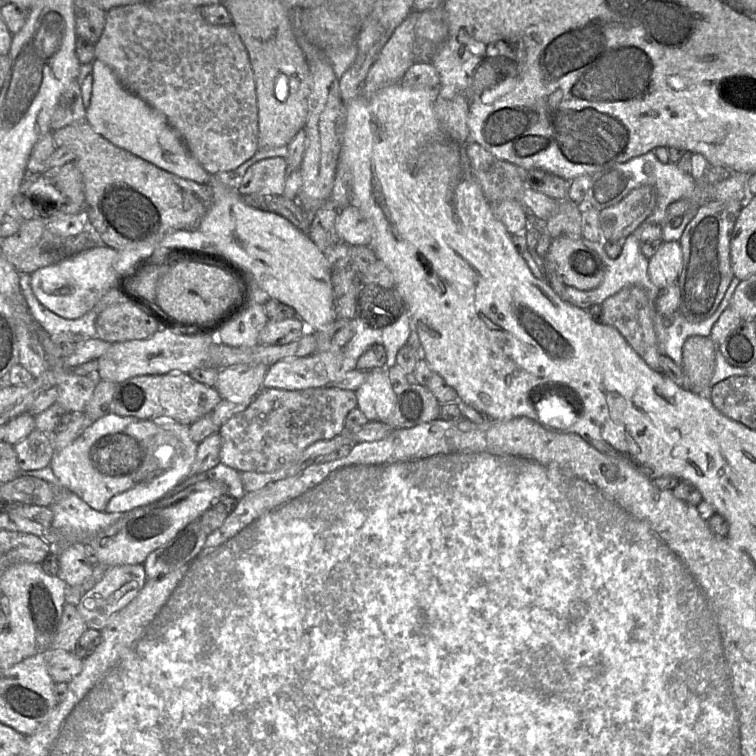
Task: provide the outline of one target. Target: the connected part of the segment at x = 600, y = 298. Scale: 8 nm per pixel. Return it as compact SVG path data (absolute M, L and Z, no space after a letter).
M642 227L637 228L622 241L622 251L619 257L607 259L606 257L599 256L604 264L605 274L598 287L586 291L579 290L572 286L566 287L568 302L587 310L593 305L601 305L605 299L630 285L641 285L647 292L649 302L655 303L659 291L655 288L656 286L651 282L648 276L649 259L646 258L641 251L642 243L639 240L641 231Z

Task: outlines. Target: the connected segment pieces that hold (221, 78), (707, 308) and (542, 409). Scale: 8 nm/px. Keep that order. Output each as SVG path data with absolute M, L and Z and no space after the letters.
M152 3L117 6L106 11L105 27L94 48L96 59L113 70L125 89L165 115L192 156L211 175L239 167L259 150L254 74L233 24L211 24L201 16L199 7L163 10Z
M710 201L698 208L680 238L683 266L677 284L680 289L678 313L698 323L708 319L721 303L734 274L730 259L730 240L735 222L745 202Z
M537 388L533 392L533 405L537 410L544 427L553 429L558 427L568 428L576 422L576 415L567 399L554 391L545 392L537 401L537 391L544 389Z

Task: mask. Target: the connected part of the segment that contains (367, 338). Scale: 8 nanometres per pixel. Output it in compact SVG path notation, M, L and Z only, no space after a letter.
M357 320L357 330L343 348L342 371L356 369L359 357L374 344L382 344L382 329Z

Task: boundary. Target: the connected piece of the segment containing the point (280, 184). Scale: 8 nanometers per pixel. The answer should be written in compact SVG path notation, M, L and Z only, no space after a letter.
M266 158L248 168L238 187L238 191L241 195L282 195L287 175L286 158Z

